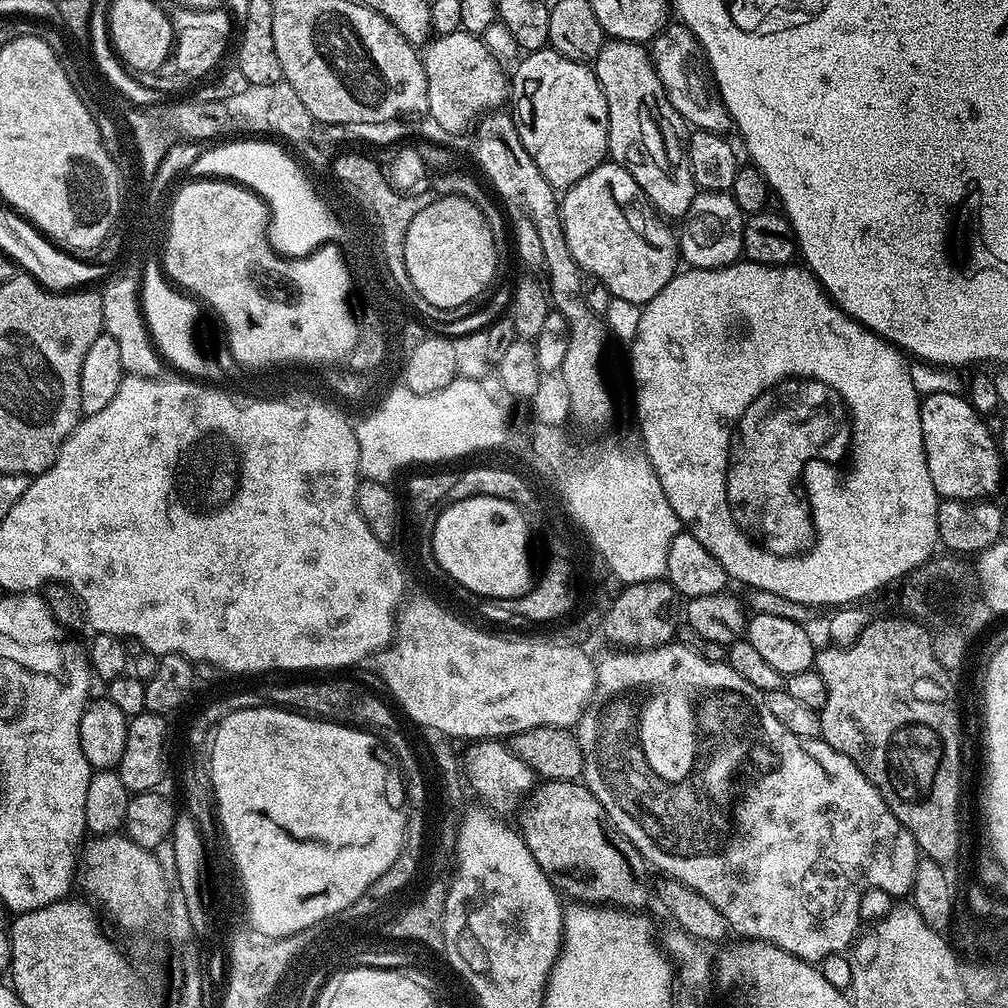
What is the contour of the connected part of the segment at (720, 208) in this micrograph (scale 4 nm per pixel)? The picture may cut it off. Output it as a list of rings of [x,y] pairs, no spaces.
[[[697,191],[694,202],[690,202],[690,210],[682,218],[684,224],[678,228],[678,243],[683,263],[688,268],[724,268],[728,264],[737,263],[741,259],[744,247],[742,246],[742,234],[746,216],[741,212],[734,198],[728,192]]]

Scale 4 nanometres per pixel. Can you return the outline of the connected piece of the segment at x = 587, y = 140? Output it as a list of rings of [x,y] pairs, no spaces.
[[[551,46],[527,53],[523,59],[515,65],[516,73],[513,71],[510,76],[510,115],[516,121],[518,138],[522,138],[526,154],[534,158],[534,166],[542,170],[542,178],[546,178],[552,188],[573,188],[590,170],[605,163],[608,156],[608,111],[602,86],[587,63],[566,58]]]

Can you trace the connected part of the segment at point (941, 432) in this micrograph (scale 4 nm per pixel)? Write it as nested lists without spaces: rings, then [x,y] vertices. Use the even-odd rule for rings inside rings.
[[[930,394],[924,396],[920,402],[920,417],[922,418],[922,438],[924,439],[924,449],[926,450],[926,462],[930,470],[930,482],[934,482],[934,490],[941,498],[945,500],[982,500],[992,498],[996,491],[1000,488],[1000,479],[1004,476],[1004,464],[1001,450],[998,447],[997,437],[992,436],[984,425],[984,416],[972,409],[972,405],[967,399],[960,394]]]

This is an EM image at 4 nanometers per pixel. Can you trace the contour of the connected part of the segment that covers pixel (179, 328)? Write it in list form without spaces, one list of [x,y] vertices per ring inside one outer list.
[[[159,267],[156,268],[146,269],[144,284],[142,280],[142,307],[144,318],[148,321],[148,331],[152,333],[152,343],[156,345],[161,357],[167,363],[169,360],[180,371],[177,373],[200,382],[215,381],[212,379],[222,372],[217,357],[213,353],[211,356],[210,353],[203,352],[199,342],[196,341],[197,301],[173,287],[166,279],[165,273]]]

